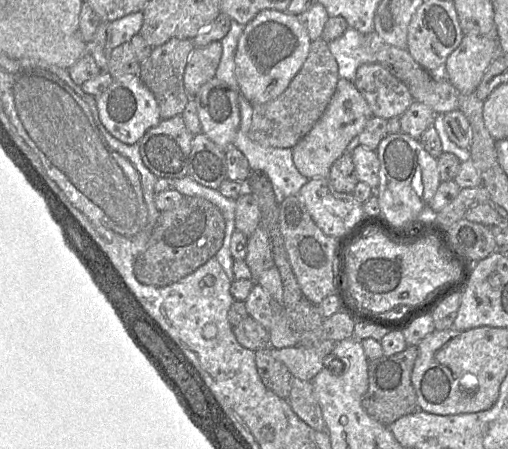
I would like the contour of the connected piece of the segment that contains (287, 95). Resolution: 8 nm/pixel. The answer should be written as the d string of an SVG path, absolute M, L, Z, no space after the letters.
M322 38L311 41L301 69L283 93L263 104L253 105L248 137L264 147L292 149L304 138L328 107L339 81L338 63Z

